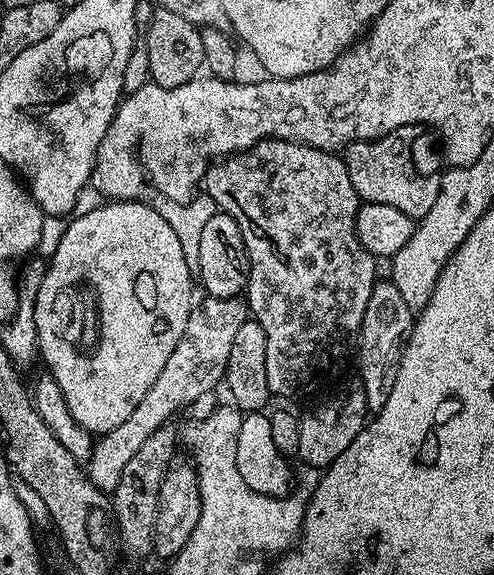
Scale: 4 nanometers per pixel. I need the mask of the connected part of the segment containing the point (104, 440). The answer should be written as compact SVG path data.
M241 296L220 299L206 297L195 304L188 315L188 324L184 327L184 335L180 335L180 343L168 355L168 363L164 363L164 371L148 387L148 395L140 399L140 404L120 427L112 427L112 431L101 434L97 438L88 462L88 476L97 489L112 491L122 482L124 467L128 467L132 455L160 426L173 422L174 416L181 409L189 407L193 401L201 399L205 393L213 391L225 378L228 355L232 351L240 327L248 319L248 306Z

